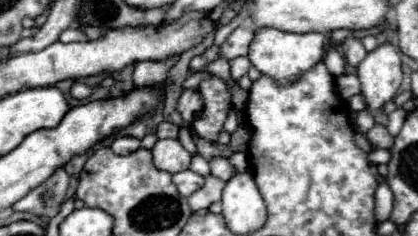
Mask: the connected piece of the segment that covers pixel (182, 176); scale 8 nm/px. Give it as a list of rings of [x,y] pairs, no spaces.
[[[180,171],[172,175],[178,191],[182,197],[190,197],[194,191],[198,191],[204,185],[204,177],[194,171]]]

